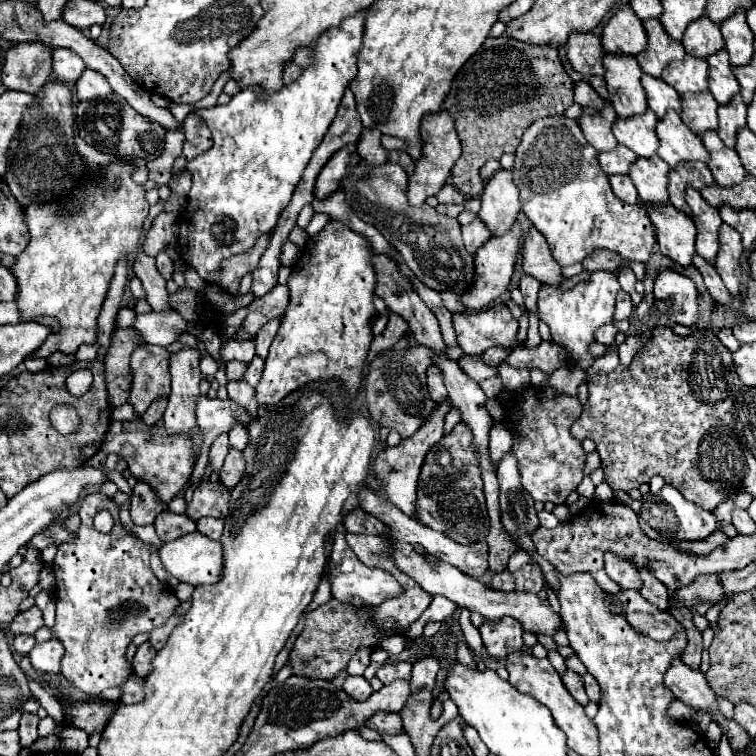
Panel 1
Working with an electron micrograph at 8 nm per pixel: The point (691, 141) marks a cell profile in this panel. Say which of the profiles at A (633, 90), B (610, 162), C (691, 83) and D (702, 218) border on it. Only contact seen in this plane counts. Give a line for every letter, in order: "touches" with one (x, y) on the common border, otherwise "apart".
A: apart
B: apart
C: apart
D: apart

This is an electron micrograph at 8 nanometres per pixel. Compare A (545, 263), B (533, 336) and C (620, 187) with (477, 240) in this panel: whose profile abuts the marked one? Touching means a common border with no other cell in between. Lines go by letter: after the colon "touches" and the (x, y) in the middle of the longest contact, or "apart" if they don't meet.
A: apart
B: apart
C: apart

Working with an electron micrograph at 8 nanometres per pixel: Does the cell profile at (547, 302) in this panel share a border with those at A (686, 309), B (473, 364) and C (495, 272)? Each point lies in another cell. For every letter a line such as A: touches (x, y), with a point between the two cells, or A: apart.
A: apart
B: apart
C: apart

